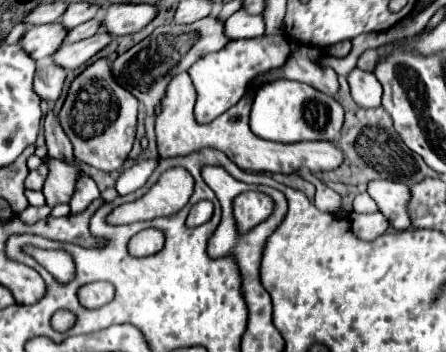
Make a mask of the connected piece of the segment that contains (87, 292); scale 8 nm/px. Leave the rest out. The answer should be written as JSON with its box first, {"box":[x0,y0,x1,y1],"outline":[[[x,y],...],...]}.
{"box":[78,283,115,308],"outline":[[[90,283],[78,288],[78,300],[86,308],[100,308],[113,300],[115,288],[110,283]]]}

